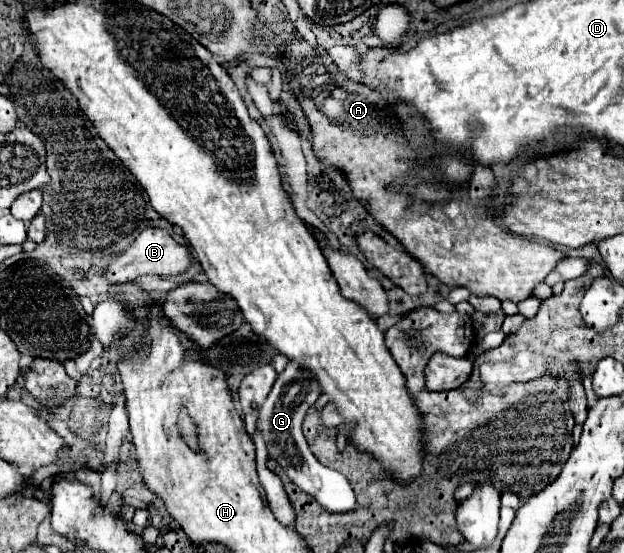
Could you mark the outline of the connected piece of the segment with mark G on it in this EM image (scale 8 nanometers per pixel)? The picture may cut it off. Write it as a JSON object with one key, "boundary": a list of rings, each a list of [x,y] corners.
{"boundary":[[[290,361],[290,365],[278,375],[266,401],[260,405],[256,427],[266,441],[268,457],[274,457],[280,463],[280,467],[286,471],[286,475],[292,479],[296,487],[308,493],[322,509],[330,513],[348,513],[356,507],[356,497],[348,479],[342,473],[320,465],[320,461],[312,455],[302,435],[302,419],[306,411],[314,405],[318,395],[318,383],[310,377],[310,373],[306,375],[306,369],[300,369]]]}

